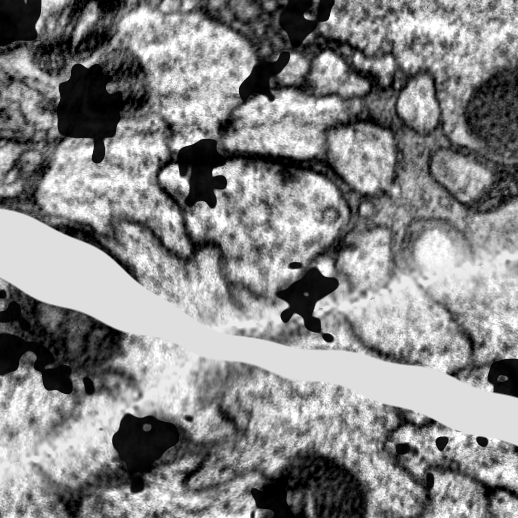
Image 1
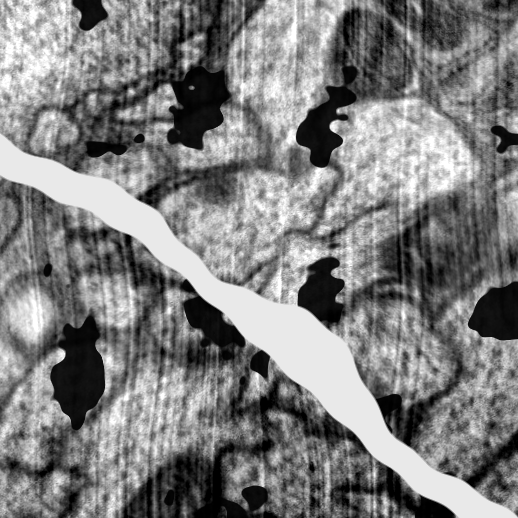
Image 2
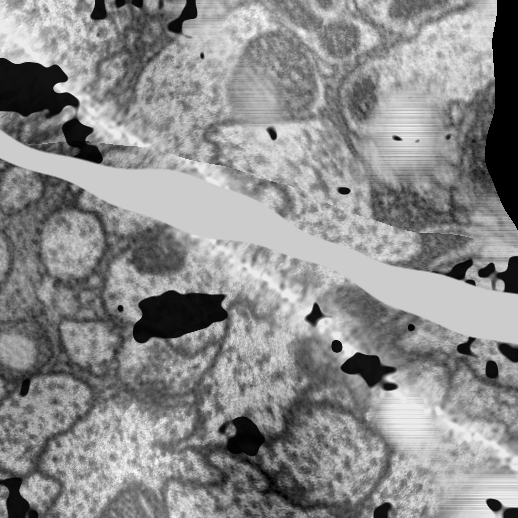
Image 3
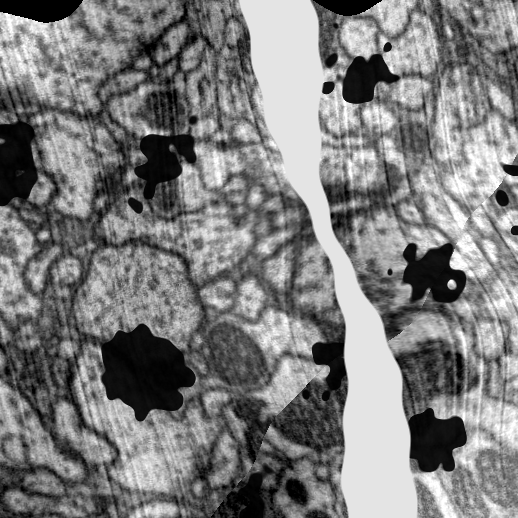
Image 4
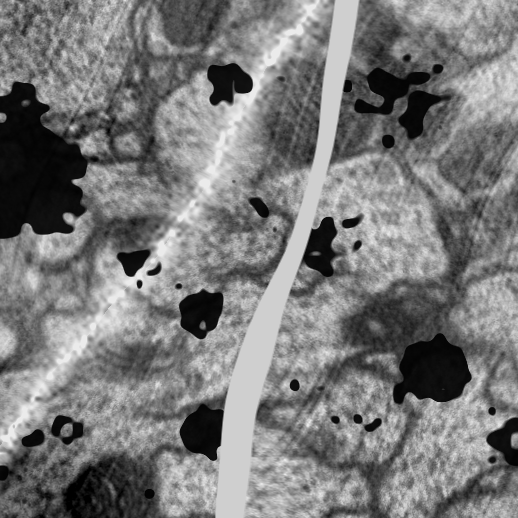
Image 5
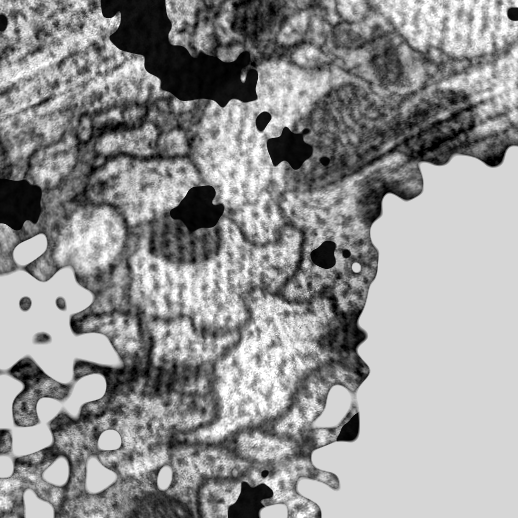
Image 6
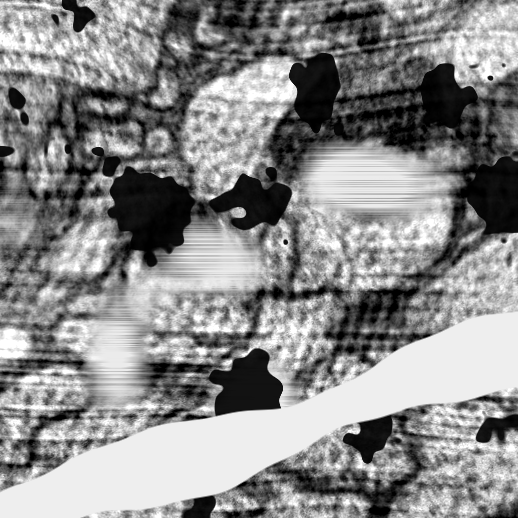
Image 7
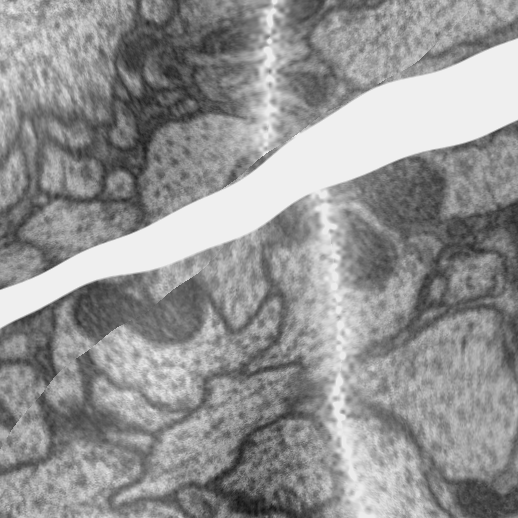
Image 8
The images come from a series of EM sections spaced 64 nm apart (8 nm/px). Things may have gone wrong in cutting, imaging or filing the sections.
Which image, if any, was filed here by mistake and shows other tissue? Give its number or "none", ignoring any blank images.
4

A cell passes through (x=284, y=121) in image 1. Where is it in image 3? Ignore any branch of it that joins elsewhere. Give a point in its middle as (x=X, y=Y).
(x=155, y=157)

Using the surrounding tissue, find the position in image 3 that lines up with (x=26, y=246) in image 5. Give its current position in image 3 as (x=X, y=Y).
(x=38, y=268)

